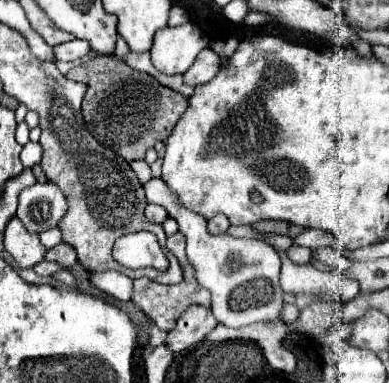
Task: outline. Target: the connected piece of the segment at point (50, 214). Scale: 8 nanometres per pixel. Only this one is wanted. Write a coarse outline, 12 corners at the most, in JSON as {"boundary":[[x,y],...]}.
{"boundary":[[58,185],[20,193],[16,217],[28,233],[56,227],[66,213]]}

